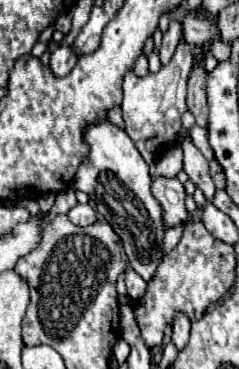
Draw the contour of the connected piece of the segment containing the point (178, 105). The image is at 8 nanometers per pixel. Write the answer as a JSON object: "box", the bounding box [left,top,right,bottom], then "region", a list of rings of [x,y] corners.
{"box":[121,42,191,166],"region":[[[181,42],[169,66],[161,66],[157,74],[147,74],[145,78],[137,78],[133,72],[125,74],[123,104],[121,104],[125,118],[125,132],[135,142],[137,150],[141,152],[141,156],[149,166],[153,166],[159,148],[163,150],[169,148],[183,130],[181,114],[187,110],[185,86],[187,86],[189,70],[191,70],[191,48],[187,42]]]}

